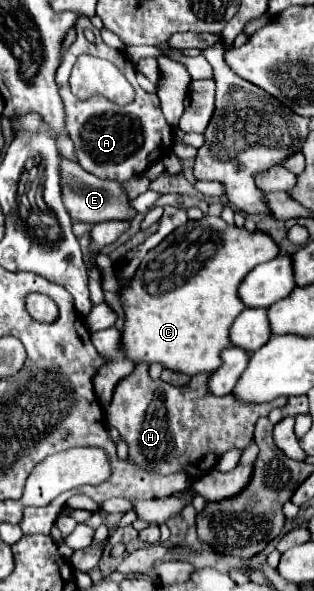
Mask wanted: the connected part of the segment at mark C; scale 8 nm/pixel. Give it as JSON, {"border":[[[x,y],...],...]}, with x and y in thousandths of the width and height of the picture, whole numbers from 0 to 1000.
{"border":[[[653,364],[634,374],[596,374],[596,381],[551,391],[551,398],[525,404],[525,411],[506,411],[494,421],[481,421],[436,455],[424,479],[379,489],[373,503],[398,526],[398,547],[379,577],[385,597],[430,618],[513,614],[525,624],[602,638],[685,628],[704,618],[697,597],[729,587],[729,553],[742,540],[780,523],[780,516],[755,503],[761,479],[806,452],[863,442],[882,428],[889,418],[857,398],[825,391],[787,394],[780,387],[723,381],[704,367]]]}

